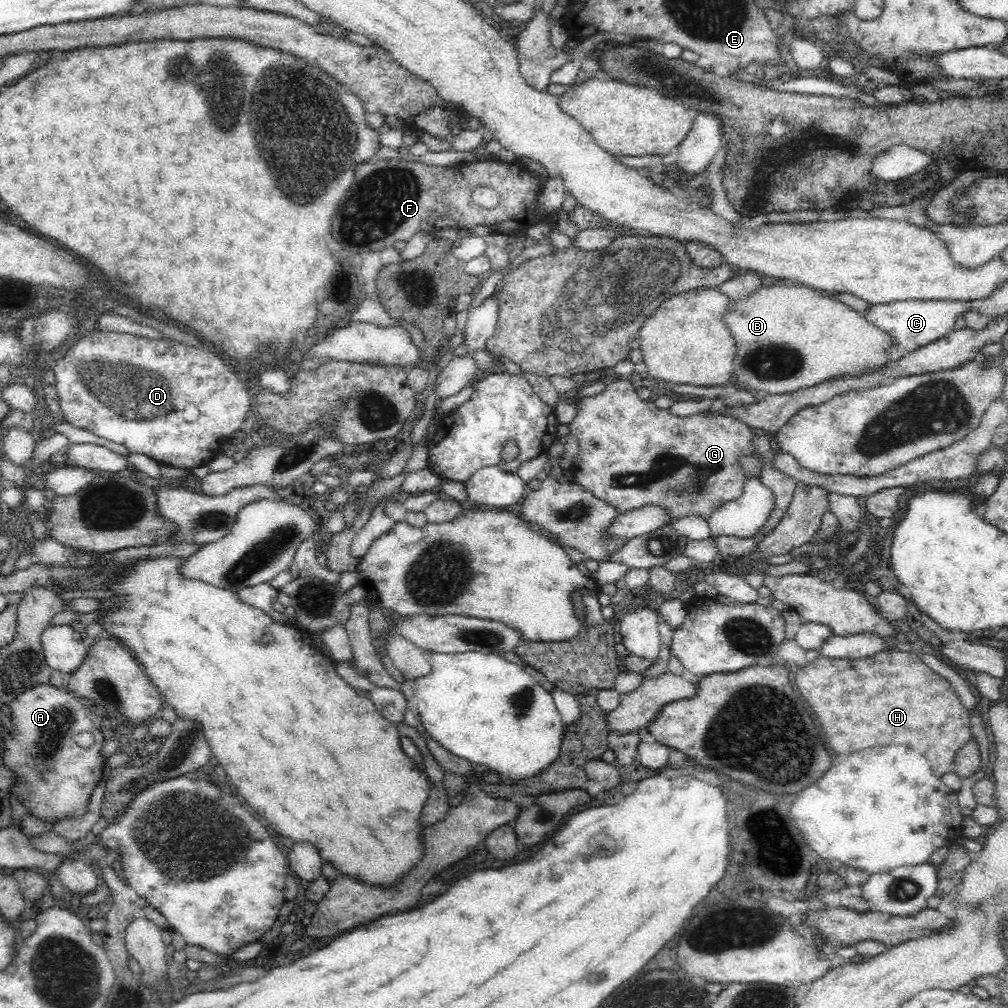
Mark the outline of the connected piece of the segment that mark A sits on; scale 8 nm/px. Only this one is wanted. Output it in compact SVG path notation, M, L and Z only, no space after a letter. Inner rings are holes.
M36 686L17 696L12 702L12 720L16 726L16 744L4 744L1 759L7 770L18 774L18 788L14 790L24 800L24 806L46 822L76 819L85 814L95 784L105 778L109 763L101 757L104 744L100 730L94 726L83 701L65 687ZM90 732L94 744L81 748L74 736Z

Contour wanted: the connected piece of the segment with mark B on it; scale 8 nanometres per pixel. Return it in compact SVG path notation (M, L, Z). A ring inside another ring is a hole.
M787 283L762 287L747 299L732 301L723 319L737 344L733 360L736 381L742 387L752 388L763 394L790 393L838 376L869 374L896 358L894 353L897 348L892 344L893 336L870 323L862 313L836 299L828 298L824 292L803 285Z

